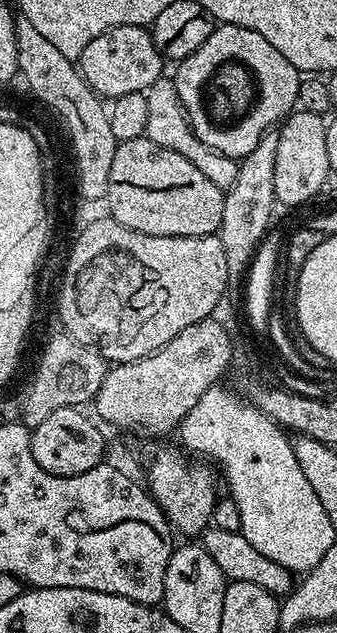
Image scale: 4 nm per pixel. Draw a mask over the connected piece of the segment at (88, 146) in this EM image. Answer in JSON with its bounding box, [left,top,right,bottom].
[16,16,117,201]

